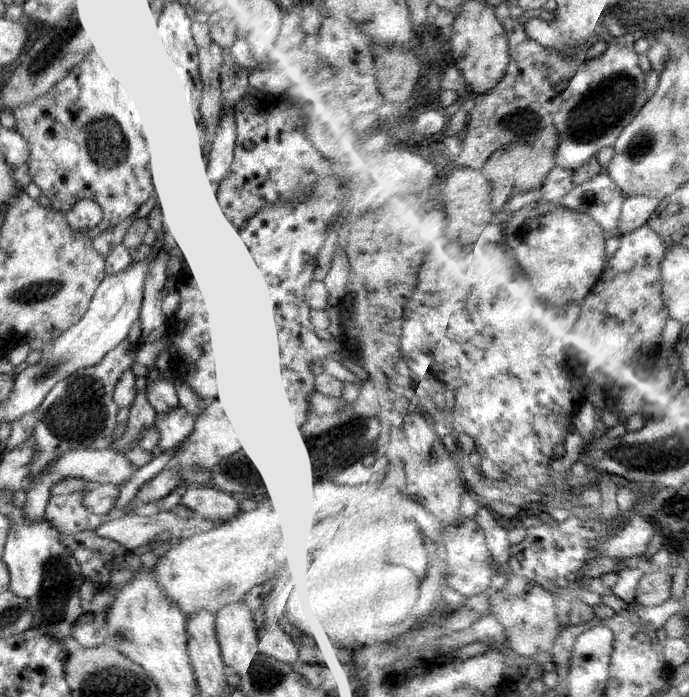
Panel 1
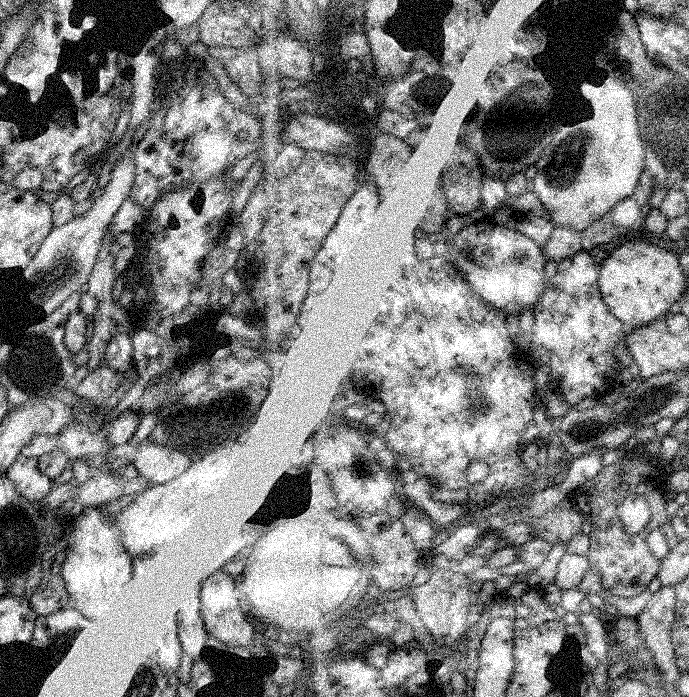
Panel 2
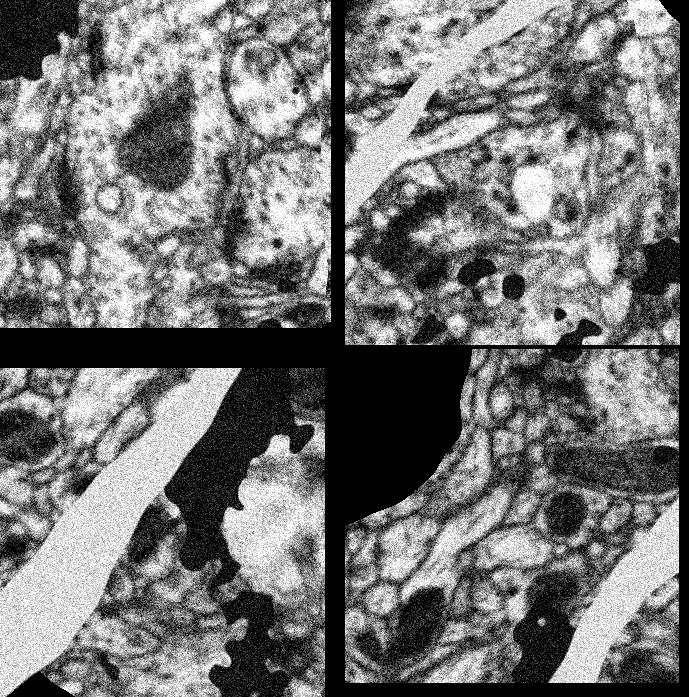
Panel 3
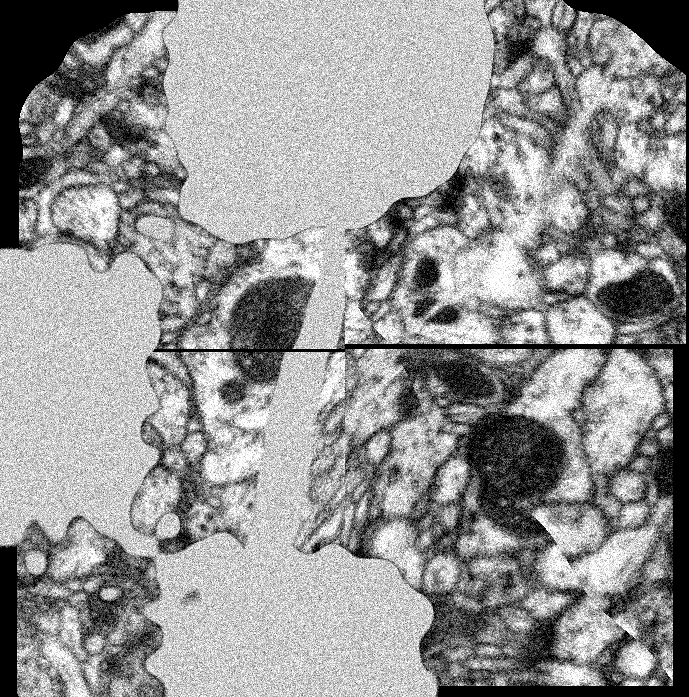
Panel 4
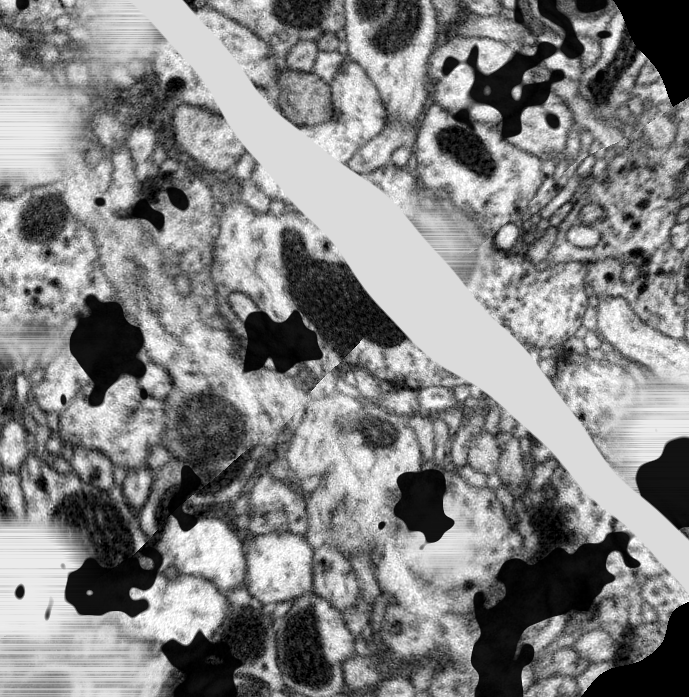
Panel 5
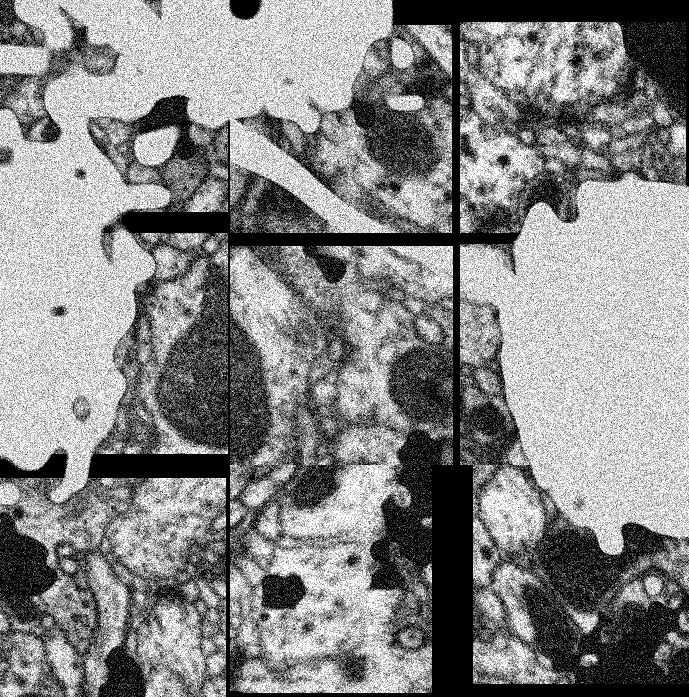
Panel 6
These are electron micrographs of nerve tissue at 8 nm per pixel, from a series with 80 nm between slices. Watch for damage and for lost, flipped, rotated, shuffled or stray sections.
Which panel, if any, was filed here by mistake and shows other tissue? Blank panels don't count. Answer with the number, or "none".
none

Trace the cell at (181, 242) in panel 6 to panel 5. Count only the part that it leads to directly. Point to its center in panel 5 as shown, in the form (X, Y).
(360, 114)

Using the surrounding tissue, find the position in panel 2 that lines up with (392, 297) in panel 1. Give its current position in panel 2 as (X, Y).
(305, 258)

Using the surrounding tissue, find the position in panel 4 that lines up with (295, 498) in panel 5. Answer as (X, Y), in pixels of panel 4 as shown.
(499, 330)

